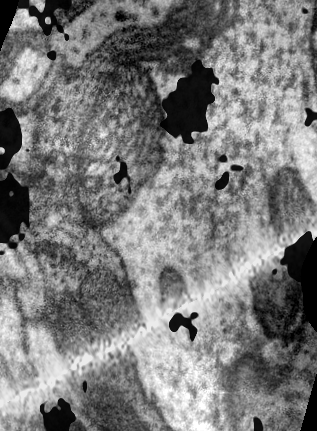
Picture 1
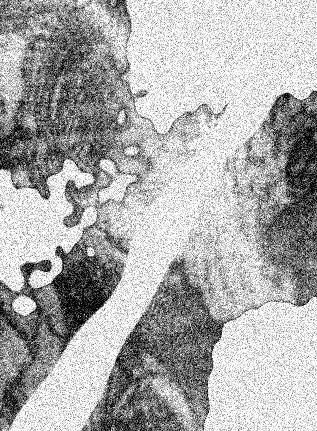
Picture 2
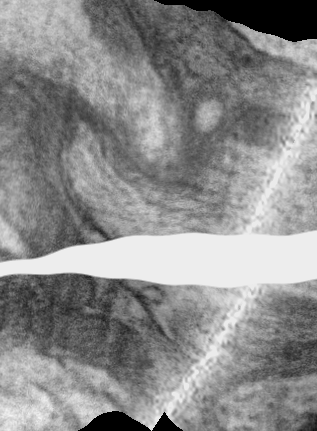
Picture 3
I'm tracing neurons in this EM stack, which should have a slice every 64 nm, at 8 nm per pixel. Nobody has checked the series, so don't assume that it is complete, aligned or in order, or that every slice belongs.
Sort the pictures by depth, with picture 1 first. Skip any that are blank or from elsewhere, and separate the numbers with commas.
1, 2, 3

